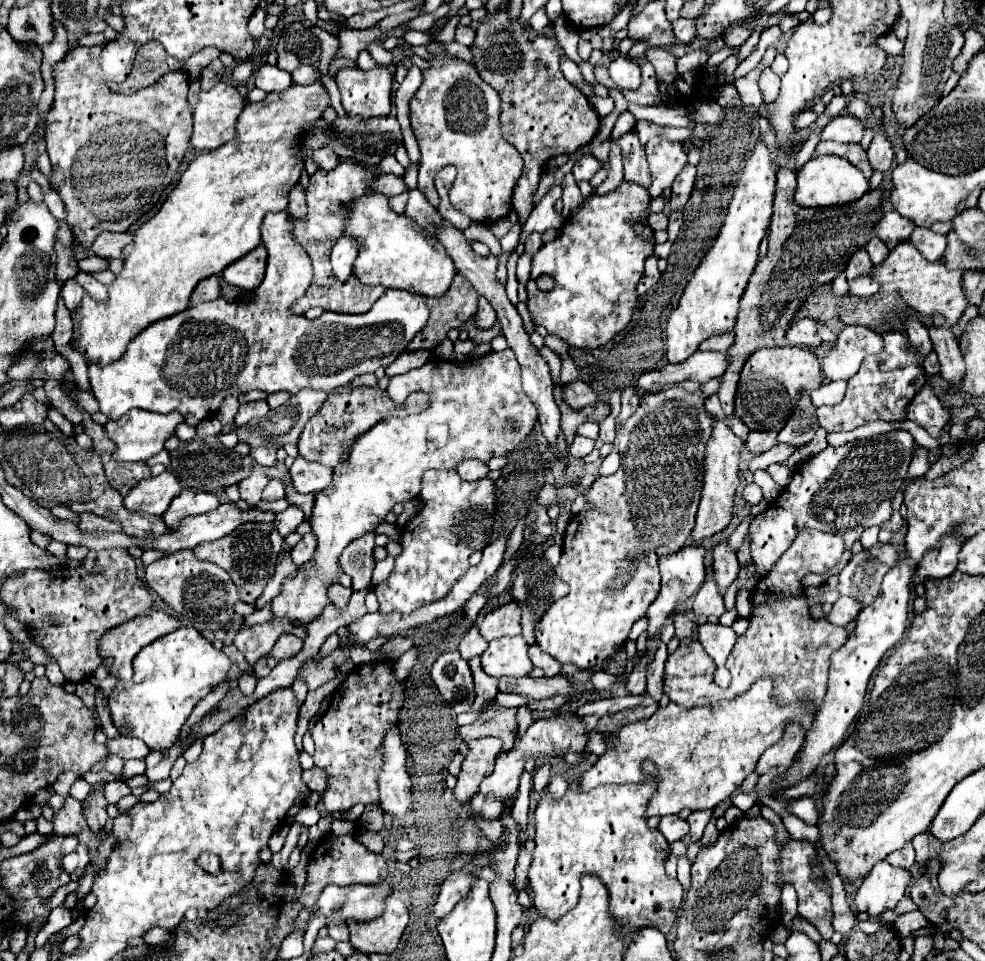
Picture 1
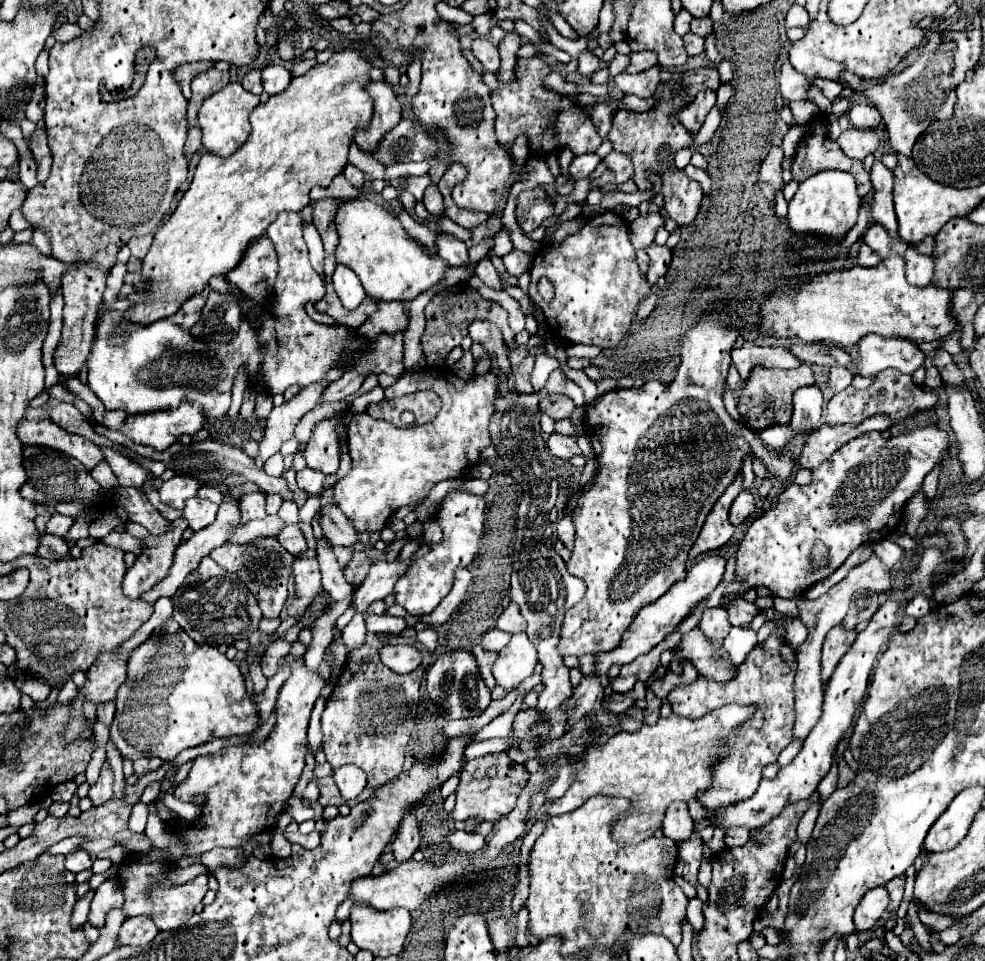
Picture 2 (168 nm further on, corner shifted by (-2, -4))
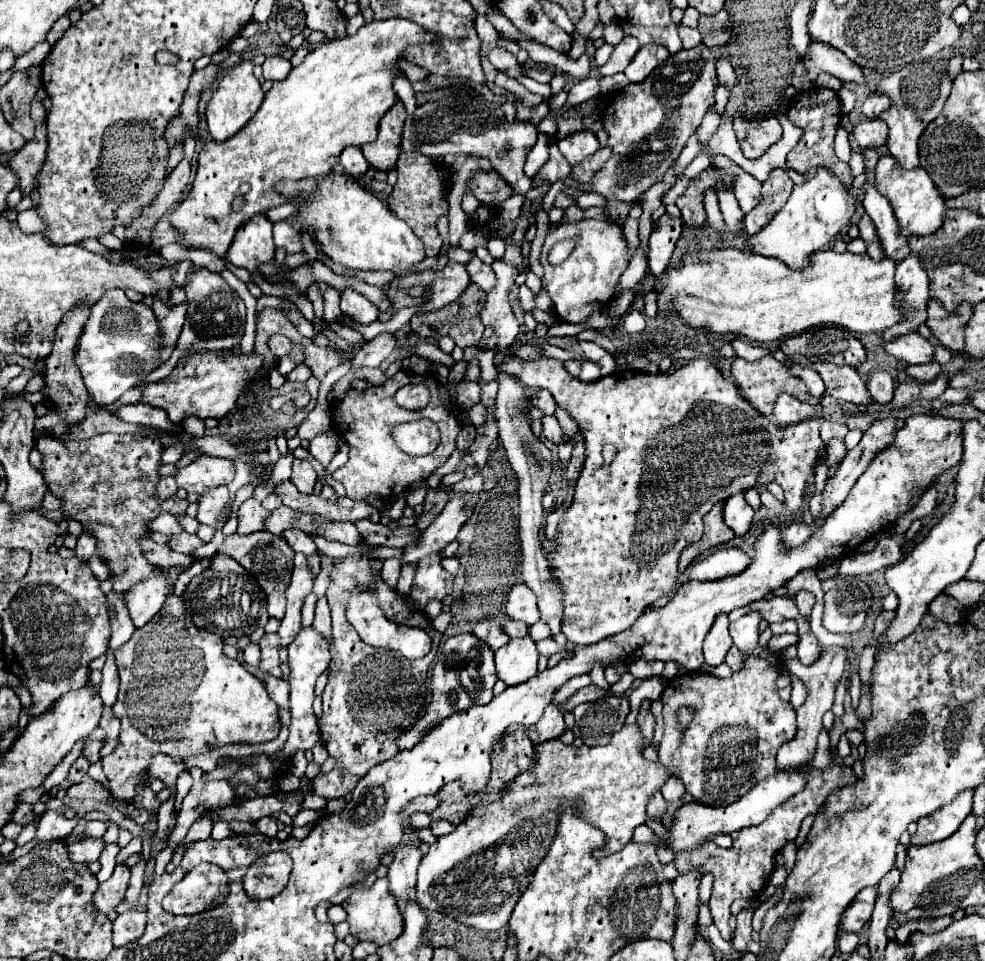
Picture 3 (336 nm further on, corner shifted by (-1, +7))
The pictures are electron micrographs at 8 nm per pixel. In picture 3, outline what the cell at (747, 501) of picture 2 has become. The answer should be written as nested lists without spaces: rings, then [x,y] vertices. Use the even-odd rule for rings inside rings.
[[[742,493],[732,495],[730,499],[724,501],[724,523],[738,535],[746,535],[752,527],[752,517],[754,517],[754,509],[746,503]]]

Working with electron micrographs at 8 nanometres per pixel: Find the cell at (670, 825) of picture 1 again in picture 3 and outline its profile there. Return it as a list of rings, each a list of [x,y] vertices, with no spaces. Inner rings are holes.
[[[668,777],[666,785],[662,785],[662,795],[668,803],[680,803],[680,797],[684,795],[684,785],[678,777]]]

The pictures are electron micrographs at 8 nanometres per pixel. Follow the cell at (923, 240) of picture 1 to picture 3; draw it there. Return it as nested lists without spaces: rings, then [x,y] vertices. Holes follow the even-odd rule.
[[[914,255],[906,257],[896,267],[896,285],[898,285],[898,301],[906,305],[906,321],[886,329],[880,339],[890,341],[894,337],[914,333],[922,323],[926,323],[926,305],[928,305],[928,275],[920,267]]]

